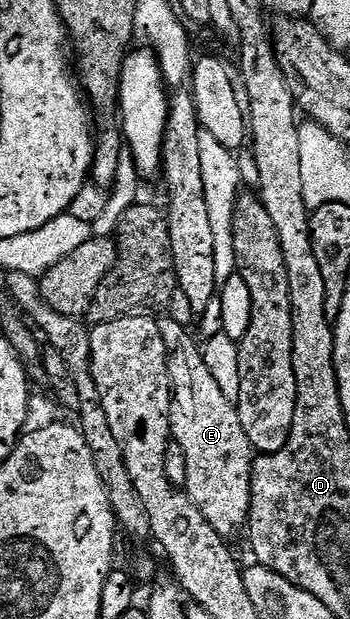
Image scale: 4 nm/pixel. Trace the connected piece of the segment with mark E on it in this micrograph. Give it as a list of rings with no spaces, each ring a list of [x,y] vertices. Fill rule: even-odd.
[[[170,316],[158,319],[171,377],[171,436],[185,452],[186,491],[222,538],[231,540],[251,516],[251,473],[257,454],[241,428],[238,405],[217,384],[205,365],[200,343],[188,327]]]

